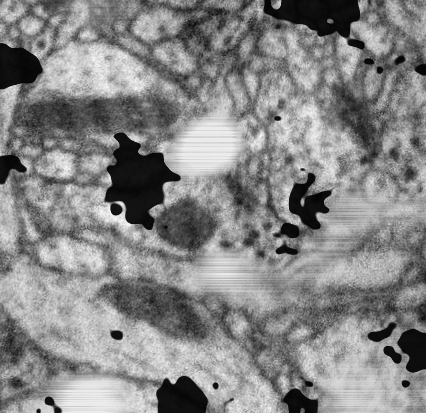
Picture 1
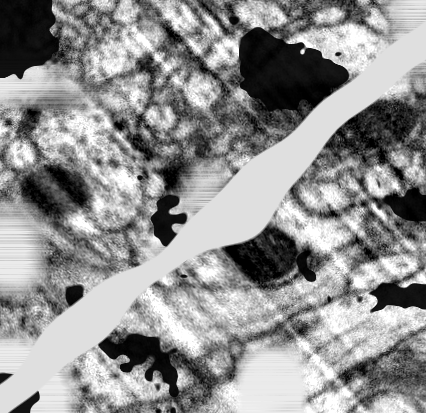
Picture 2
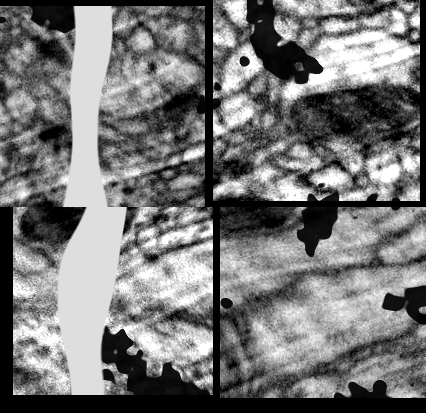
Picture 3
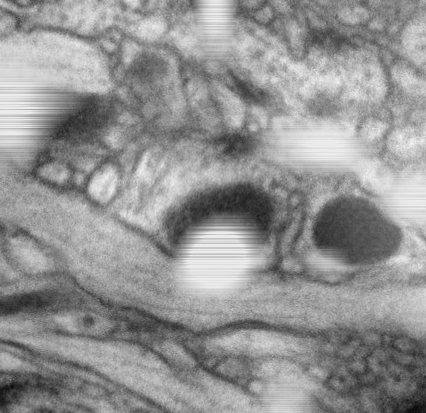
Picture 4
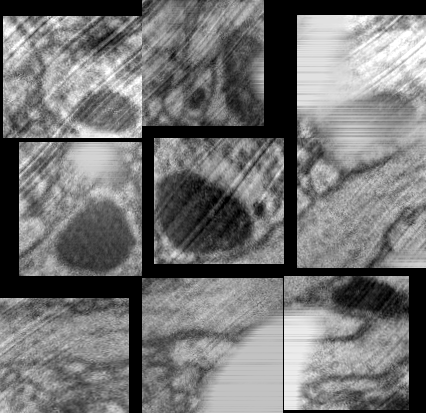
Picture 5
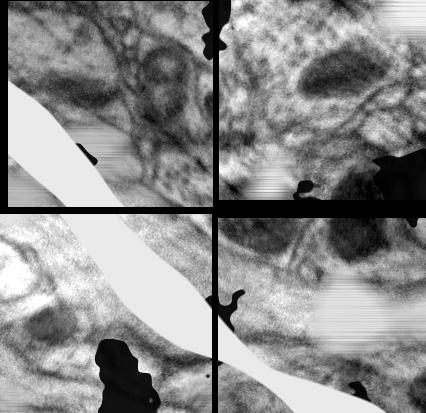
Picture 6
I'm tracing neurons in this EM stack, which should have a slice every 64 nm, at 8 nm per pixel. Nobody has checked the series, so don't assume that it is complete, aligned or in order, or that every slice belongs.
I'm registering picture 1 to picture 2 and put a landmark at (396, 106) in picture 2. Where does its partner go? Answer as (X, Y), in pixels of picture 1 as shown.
(41, 96)

